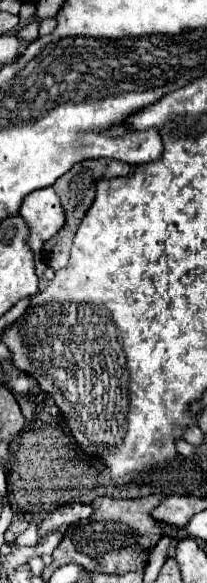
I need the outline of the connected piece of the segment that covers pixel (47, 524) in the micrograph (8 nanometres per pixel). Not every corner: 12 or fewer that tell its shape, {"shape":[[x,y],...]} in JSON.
{"shape":[[65,505],[39,525],[39,539],[63,533],[71,523],[89,519],[93,507]]}

